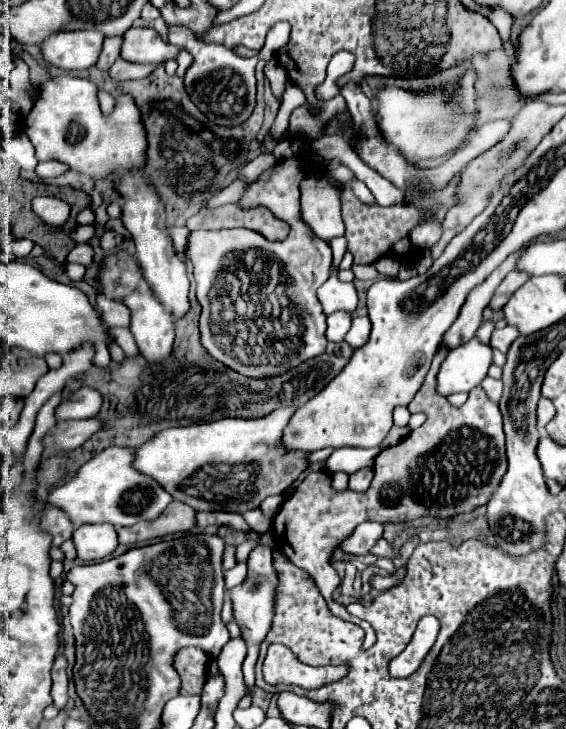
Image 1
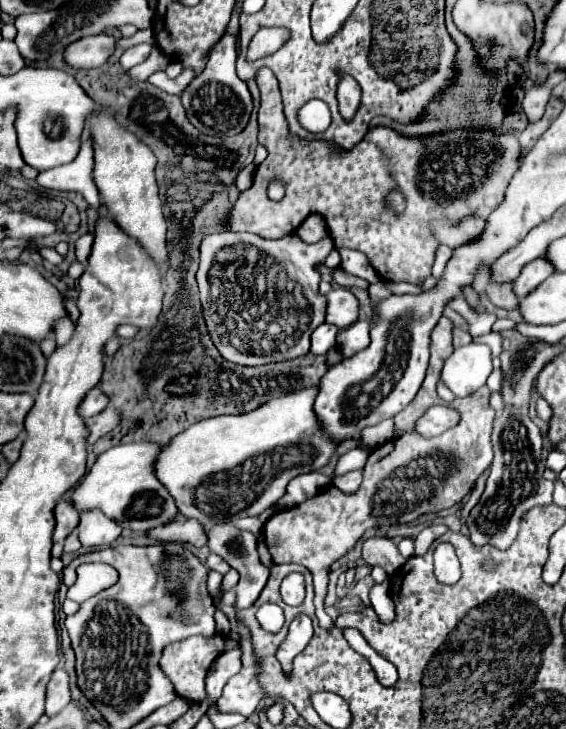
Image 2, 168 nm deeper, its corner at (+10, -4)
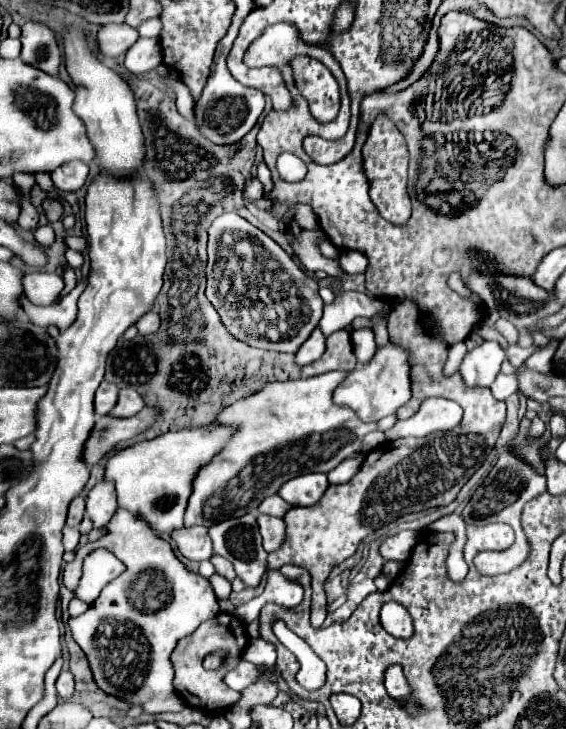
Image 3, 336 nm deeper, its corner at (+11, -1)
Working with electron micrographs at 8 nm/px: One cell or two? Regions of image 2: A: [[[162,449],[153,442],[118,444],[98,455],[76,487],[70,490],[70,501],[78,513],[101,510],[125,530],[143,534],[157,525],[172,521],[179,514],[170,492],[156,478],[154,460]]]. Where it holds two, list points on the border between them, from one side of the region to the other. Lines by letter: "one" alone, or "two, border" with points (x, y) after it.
A: one

